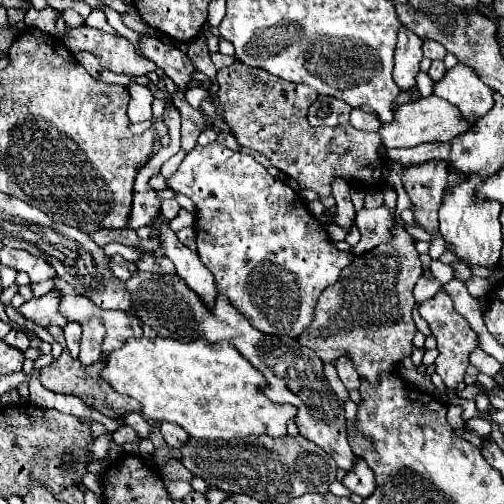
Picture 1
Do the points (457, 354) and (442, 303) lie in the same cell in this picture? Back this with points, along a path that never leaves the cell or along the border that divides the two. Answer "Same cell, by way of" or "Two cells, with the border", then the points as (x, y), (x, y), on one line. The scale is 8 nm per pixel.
Same cell, by way of (464, 348)

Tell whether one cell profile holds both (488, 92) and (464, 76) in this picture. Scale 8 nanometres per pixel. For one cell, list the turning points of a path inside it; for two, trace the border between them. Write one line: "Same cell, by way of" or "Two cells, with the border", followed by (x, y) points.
Same cell, by way of (476, 86)

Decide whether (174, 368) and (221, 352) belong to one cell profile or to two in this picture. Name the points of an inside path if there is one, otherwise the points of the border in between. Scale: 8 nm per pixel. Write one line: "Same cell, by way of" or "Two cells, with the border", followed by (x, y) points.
Same cell, by way of (181, 360)

